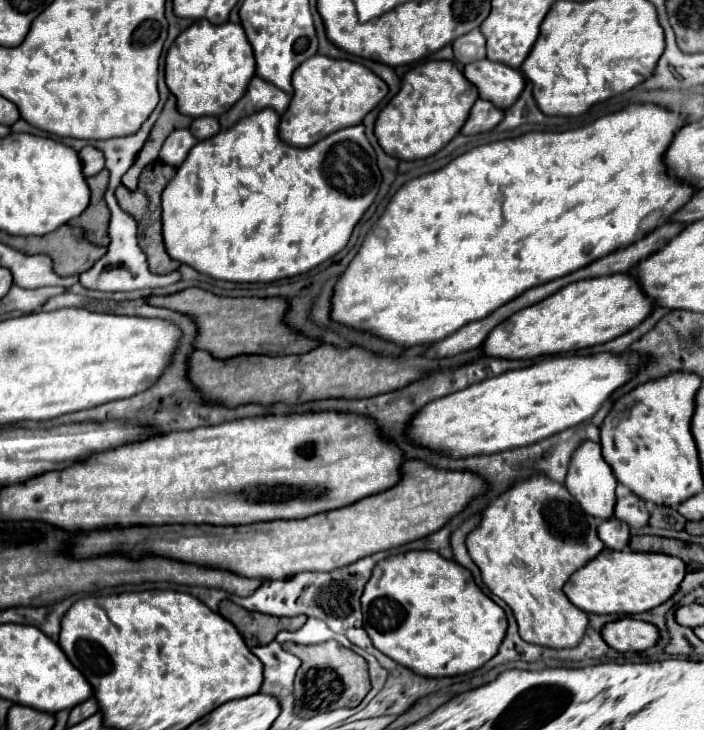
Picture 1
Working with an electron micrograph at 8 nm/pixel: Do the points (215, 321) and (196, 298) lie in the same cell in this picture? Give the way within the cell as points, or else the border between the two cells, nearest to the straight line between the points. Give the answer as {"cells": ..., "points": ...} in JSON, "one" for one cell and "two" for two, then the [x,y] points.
{"cells":"one","points":[[207,307]]}

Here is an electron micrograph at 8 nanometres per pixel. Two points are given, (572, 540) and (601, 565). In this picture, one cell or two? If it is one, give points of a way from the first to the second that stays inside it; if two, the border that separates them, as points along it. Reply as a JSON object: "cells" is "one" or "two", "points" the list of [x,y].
{"cells":"two","points":[[564,585],[568,578],[570,578],[571,573],[576,572],[578,568],[582,568],[592,558],[598,556],[605,545]]}

